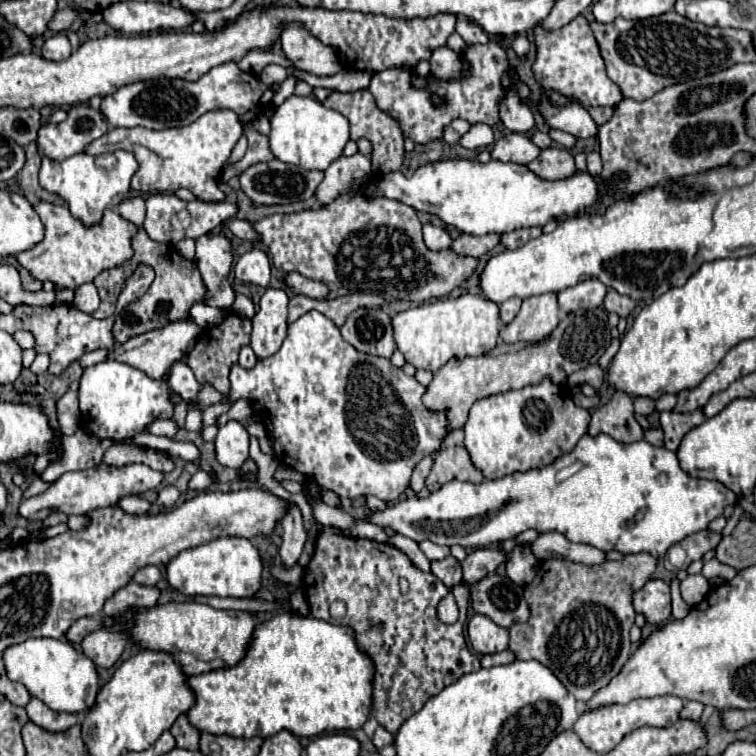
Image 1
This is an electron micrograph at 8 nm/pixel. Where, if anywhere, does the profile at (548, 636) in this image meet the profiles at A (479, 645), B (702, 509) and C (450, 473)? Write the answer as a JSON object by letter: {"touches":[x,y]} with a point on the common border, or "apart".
{"A":{"touches":[508,638]},"B":{"touches":[642,552]},"C":"apart"}

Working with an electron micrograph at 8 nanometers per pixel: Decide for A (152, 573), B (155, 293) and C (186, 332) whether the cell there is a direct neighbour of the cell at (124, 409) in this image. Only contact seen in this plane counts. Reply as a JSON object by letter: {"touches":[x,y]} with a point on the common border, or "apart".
{"A":"apart","B":"apart","C":{"touches":[135,367]}}

